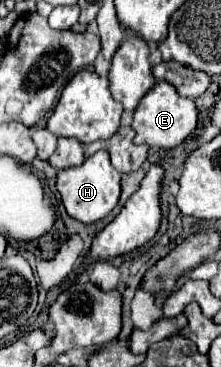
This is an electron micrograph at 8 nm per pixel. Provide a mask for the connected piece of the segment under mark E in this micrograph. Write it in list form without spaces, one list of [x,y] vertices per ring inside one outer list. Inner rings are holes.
[[[156,82],[152,90],[140,100],[140,108],[134,110],[132,128],[136,130],[136,144],[158,146],[158,148],[174,148],[184,142],[184,138],[196,128],[198,110],[194,100],[180,96],[174,86],[168,82]]]

